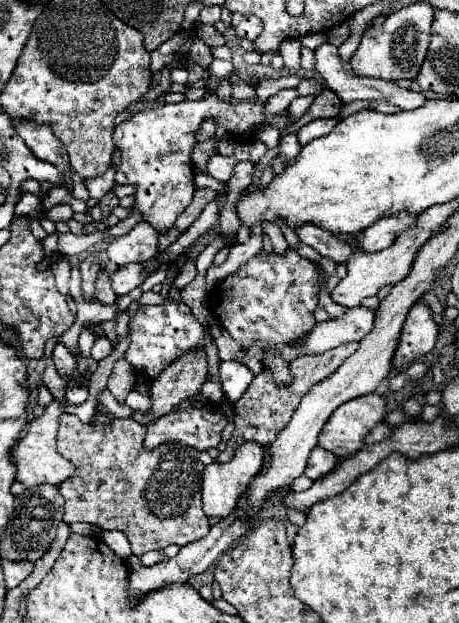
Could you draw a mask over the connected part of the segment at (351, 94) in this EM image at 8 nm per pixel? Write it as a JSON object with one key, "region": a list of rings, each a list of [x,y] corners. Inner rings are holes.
{"region":[[[330,42],[322,44],[320,48],[316,48],[316,70],[318,74],[324,78],[326,86],[346,104],[354,102],[354,100],[370,100],[370,102],[378,102],[378,100],[384,100],[384,102],[390,102],[390,104],[396,104],[400,106],[402,110],[414,110],[414,108],[420,108],[426,98],[422,92],[416,92],[416,90],[408,90],[408,88],[400,88],[396,82],[388,82],[388,80],[370,80],[370,76],[358,76],[352,68],[350,62],[344,62],[340,60],[340,54],[338,54],[338,48]]]}

